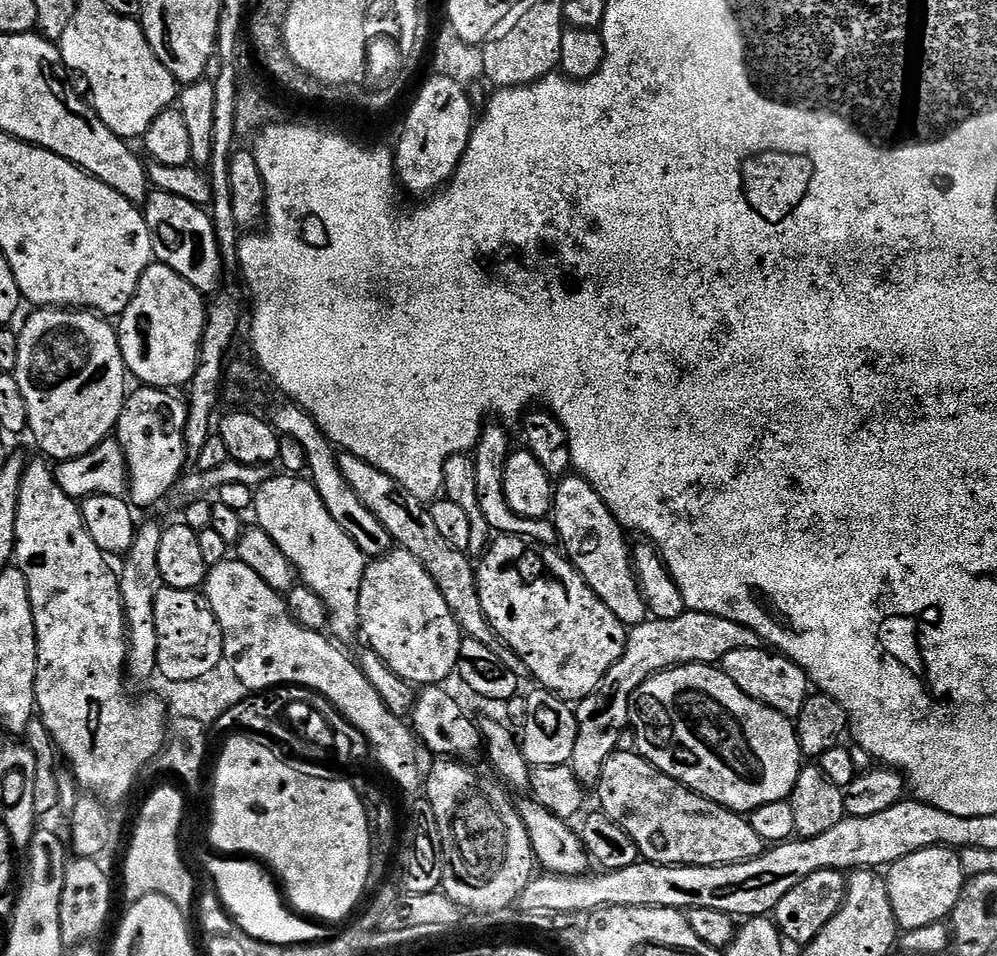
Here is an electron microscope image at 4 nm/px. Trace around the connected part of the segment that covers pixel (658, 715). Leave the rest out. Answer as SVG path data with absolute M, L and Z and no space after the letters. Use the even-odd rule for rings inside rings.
M682 664L679 668L667 668L664 672L656 673L655 676L649 676L641 682L636 693L632 695L628 706L628 719L631 731L636 734L638 751L644 759L650 761L659 772L665 772L678 783L685 784L691 792L697 792L699 796L704 796L715 804L721 804L731 812L750 814L758 806L766 806L766 802L788 800L798 782L798 774L802 767L802 753L796 737L795 723L782 713L775 712L770 706L750 698L741 688L734 686L734 682L723 670L711 664Z

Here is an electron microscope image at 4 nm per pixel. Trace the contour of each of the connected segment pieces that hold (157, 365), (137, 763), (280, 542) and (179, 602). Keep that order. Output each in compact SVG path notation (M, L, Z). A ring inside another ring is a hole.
M154 262L142 274L130 306L118 318L118 335L125 369L149 388L180 390L194 378L203 342L206 300L170 266Z
M40 460L31 461L24 470L14 553L15 567L28 583L36 627L36 712L44 720L59 755L68 759L76 774L75 783L113 806L131 794L140 771L160 755L170 732L170 712L161 697L131 700L124 693L129 630L120 597L120 577L108 565L109 557L90 538L81 505L68 497L66 490L58 486L55 471Z
M276 474L254 492L255 523L278 545L278 550L295 566L303 587L314 590L328 607L328 628L337 641L352 640L360 632L358 594L366 558L362 550L330 518L330 510L322 506L322 498L311 479L296 474Z
M160 586L156 589L154 621L158 634L156 671L168 679L169 685L194 682L224 663L224 643L218 618L210 610L199 591L174 590Z

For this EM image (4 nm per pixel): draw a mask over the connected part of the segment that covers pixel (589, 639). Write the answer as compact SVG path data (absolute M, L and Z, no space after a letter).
M497 535L489 543L487 552L479 561L476 569L476 581L482 598L482 610L486 614L486 618L491 622L492 629L510 645L514 650L514 654L518 654L518 658L522 658L522 662L526 662L531 679L536 679L535 683L539 687L545 688L547 692L552 692L556 696L561 696L563 700L579 702L587 698L600 685L606 670L610 670L610 666L614 666L614 662L618 662L618 658L622 658L622 654L626 650L629 629L622 622L618 622L618 618L614 618L614 614L610 614L606 602L602 602L602 598L598 598L598 594L594 594L594 590L590 590L590 586L582 578L579 570L568 561L567 555L555 547L547 544L537 544L536 541L523 536Z

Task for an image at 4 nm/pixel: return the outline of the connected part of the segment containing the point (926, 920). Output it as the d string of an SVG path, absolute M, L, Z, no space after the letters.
M927 848L906 854L898 862L888 865L886 879L890 894L890 910L894 910L897 929L909 932L921 926L947 921L962 894L966 883L961 853L951 848Z

